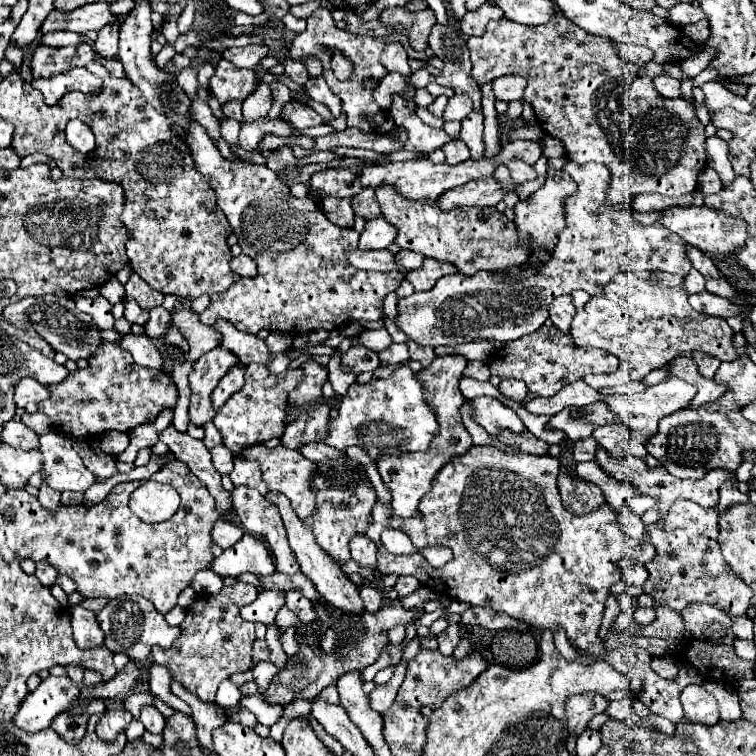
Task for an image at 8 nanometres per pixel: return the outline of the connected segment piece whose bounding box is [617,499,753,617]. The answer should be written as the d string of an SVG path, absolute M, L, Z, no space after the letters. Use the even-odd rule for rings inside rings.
M679 499L675 505L671 505L663 525L646 526L626 504L617 512L617 519L622 531L629 537L638 541L646 540L656 548L657 554L647 563L649 579L643 587L645 593L655 597L655 605L667 605L673 611L681 611L689 603L709 603L733 617L747 611L753 591L743 585L743 581L739 581L739 577L735 577L723 561L717 543L719 525L715 507L703 509L693 501Z

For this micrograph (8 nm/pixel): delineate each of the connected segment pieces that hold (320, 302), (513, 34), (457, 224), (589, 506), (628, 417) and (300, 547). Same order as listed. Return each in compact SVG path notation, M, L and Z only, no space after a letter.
M193 119L193 121L187 121L187 125L181 129L181 137L185 139L185 143L187 143L189 149L191 149L191 155L195 157L195 167L197 167L203 175L209 175L209 177L211 177L211 187L213 187L215 193L217 193L217 203L219 203L219 207L225 211L225 215L227 215L227 219L229 219L229 223L231 223L231 227L233 227L233 233L235 233L239 245L241 245L243 253L249 255L251 259L255 259L257 269L259 269L259 273L257 273L255 279L239 279L239 281L235 281L229 289L225 289L225 291L221 291L221 293L217 293L217 295L211 295L211 305L201 313L201 321L203 321L205 325L211 325L211 323L215 321L215 317L219 317L219 319L225 319L225 321L233 323L233 325L235 325L239 331L243 331L243 333L253 333L253 335L255 335L259 329L269 329L269 331L285 331L285 333L303 335L303 333L317 331L317 329L333 331L333 329L339 329L341 325L345 325L345 323L349 323L349 321L359 321L359 319L363 319L363 321L381 321L381 319L383 319L383 301L385 301L385 297L387 297L389 293L397 291L399 285L401 285L401 281L405 279L405 275L403 275L401 271L385 271L385 273L383 273L383 271L359 271L359 269L355 269L355 267L347 261L347 257L345 257L345 251L347 251L347 249L355 249L355 247L357 247L357 241L359 241L359 235L357 235L353 229L343 229L343 227L337 227L337 225L333 225L331 221L327 221L327 217L323 215L323 211L321 211L321 207L319 207L317 201L313 201L313 199L309 199L309 197L303 197L303 199L293 197L291 191L289 191L289 187L287 187L287 185L275 175L275 171L271 171L267 165L253 165L253 163L247 163L247 161L227 161L227 159L221 155L219 147L217 147L217 145L213 143L213 139L209 137L207 129L205 129L201 123L197 123L195 119Z
M559 15L555 17L555 21L549 21L545 25L539 25L539 27L529 27L529 25L521 25L521 23L515 23L507 17L501 17L497 21L489 21L487 25L487 31L481 35L481 37L471 37L467 41L467 47L471 51L471 63L473 63L473 77L479 85L490 83L493 80L501 77L501 75L523 75L527 79L527 89L525 89L525 101L533 105L533 111L537 115L537 121L541 125L541 129L551 135L551 137L557 137L563 141L565 149L567 149L567 157L571 157L573 161L577 163L603 163L609 171L611 171L611 187L609 187L609 197L607 197L607 205L615 207L615 209L631 209L631 201L635 199L635 195L639 193L659 193L663 197L681 197L681 195L687 195L687 193L693 193L693 189L697 189L697 177L699 173L705 169L707 165L707 157L705 157L705 127L699 123L693 107L683 101L683 99L667 99L663 95L657 93L657 89L653 87L653 79L645 73L645 67L639 67L635 63L629 63L629 61L623 61L615 49L611 49L611 41L607 41L607 37L595 37L595 35L589 35L587 31L579 29L573 21L567 21L567 17Z
M377 189L377 203L383 219L397 227L395 243L401 249L423 253L439 261L447 261L463 275L475 275L481 269L499 271L511 265L523 265L531 257L529 241L519 239L517 225L503 213L493 209L457 209L455 213L439 213L435 201L407 201L393 189Z
M561 467L559 471L559 493L563 499L563 507L573 515L593 513L605 503L605 495L597 485L589 481L575 481L575 477L567 477L567 469Z
M673 377L673 379L661 381L661 383L655 385L655 387L647 387L645 391L635 393L635 395L611 395L611 397L607 397L605 403L607 403L609 411L617 417L617 421L619 421L617 425L625 425L625 427L629 427L629 431L631 431L629 439L621 443L623 451L643 459L645 453L647 453L647 449L645 449L645 437L649 437L651 433L655 433L657 423L659 423L665 415L687 407L693 395L695 395L695 387L693 387L693 385L687 385L685 381Z
M269 491L265 495L267 501L271 501L273 505L277 505L279 513L281 513L281 519L283 519L283 525L287 529L287 539L289 539L289 545L301 565L301 571L315 583L317 591L325 597L325 601L329 601L331 605L335 605L337 609L345 611L345 613L353 613L353 615L359 615L365 611L363 607L363 601L359 597L359 587L343 573L343 569L331 559L327 557L327 553L315 543L315 535L311 533L311 529L307 529L307 525L303 521L299 521L299 517L295 515L295 511L291 509L291 503L287 501L287 497L283 497L281 493L275 493L275 491Z

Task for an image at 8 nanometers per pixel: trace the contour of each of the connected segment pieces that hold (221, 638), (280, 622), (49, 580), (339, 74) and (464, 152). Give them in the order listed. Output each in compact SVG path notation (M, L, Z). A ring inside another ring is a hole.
M249 583L223 587L217 595L205 595L203 605L191 605L181 627L181 637L169 649L153 649L155 663L165 665L173 681L185 685L201 701L213 701L217 687L233 673L245 671L253 665L251 647L255 641L255 623L241 619L239 609L255 601L259 591Z
M283 606L277 613L275 622L279 628L286 630L290 626L297 626L298 618L287 606Z
M37 563L37 571L35 571L35 575L37 575L37 579L39 579L41 583L45 583L47 587L55 585L57 571L55 571L51 565L47 565L47 563Z
M341 51L331 53L331 69L339 81L349 81L353 77L353 63Z
M451 141L451 143L443 145L443 153L445 153L447 165L457 165L457 163L469 159L469 149L463 141Z

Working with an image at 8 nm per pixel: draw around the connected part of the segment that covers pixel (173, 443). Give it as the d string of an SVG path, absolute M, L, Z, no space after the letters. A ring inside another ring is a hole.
M169 425L159 435L159 439L163 443L167 443L169 451L175 453L177 459L185 461L189 465L191 473L195 473L207 485L207 489L211 491L211 495L217 501L219 513L221 515L231 513L233 511L233 507L231 507L231 493L221 487L221 475L215 471L215 467L211 463L211 453L205 447L203 439L193 439L187 433L179 433L173 425Z

